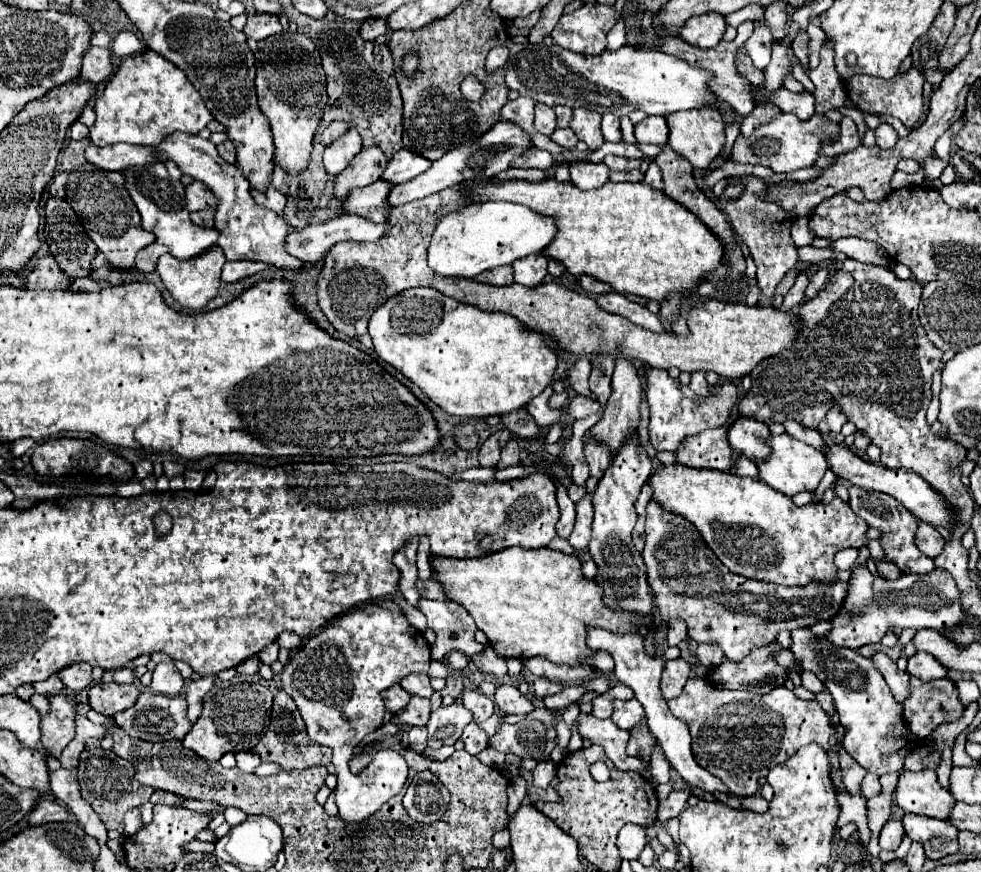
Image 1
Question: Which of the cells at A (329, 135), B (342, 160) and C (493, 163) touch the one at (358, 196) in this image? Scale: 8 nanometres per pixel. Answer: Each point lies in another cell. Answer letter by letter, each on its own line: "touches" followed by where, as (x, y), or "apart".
A: apart
B: apart
C: touches (387, 198)

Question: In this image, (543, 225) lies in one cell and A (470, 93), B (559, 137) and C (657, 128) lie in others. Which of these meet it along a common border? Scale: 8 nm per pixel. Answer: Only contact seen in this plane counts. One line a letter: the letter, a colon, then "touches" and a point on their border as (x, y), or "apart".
A: apart
B: apart
C: apart

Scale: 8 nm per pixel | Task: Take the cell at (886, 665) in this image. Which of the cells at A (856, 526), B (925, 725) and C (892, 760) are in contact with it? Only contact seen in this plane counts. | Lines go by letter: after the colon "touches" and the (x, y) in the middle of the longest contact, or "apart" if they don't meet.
A: apart
B: touches (909, 689)
C: touches (885, 681)

